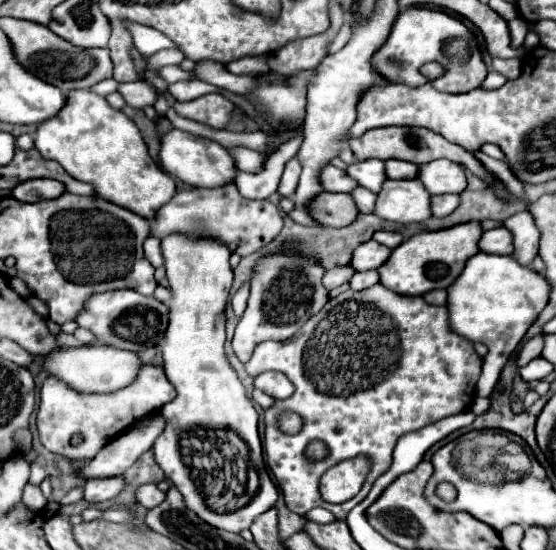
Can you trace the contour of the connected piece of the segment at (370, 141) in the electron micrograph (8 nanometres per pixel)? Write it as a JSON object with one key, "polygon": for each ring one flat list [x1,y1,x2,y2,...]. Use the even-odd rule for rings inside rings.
{"polygon":[[390,126,390,128,374,128,374,130,368,130,364,136,360,138,352,138,350,140,350,148,354,152,354,156,358,160,368,160,368,158,378,158,378,160,390,160,390,158,396,158,396,160,406,160,406,162,412,162,416,166,422,166,426,162,432,162,436,158,448,158,452,162,458,162,458,164,464,164,474,176,478,176,488,190,494,192,496,198,500,200,506,200,510,194,506,192,506,188,484,168,484,164,474,158,472,152,464,150,462,146,458,144,452,144,448,142,446,138,442,138,440,134,428,130,428,128,410,128,410,126]]}

